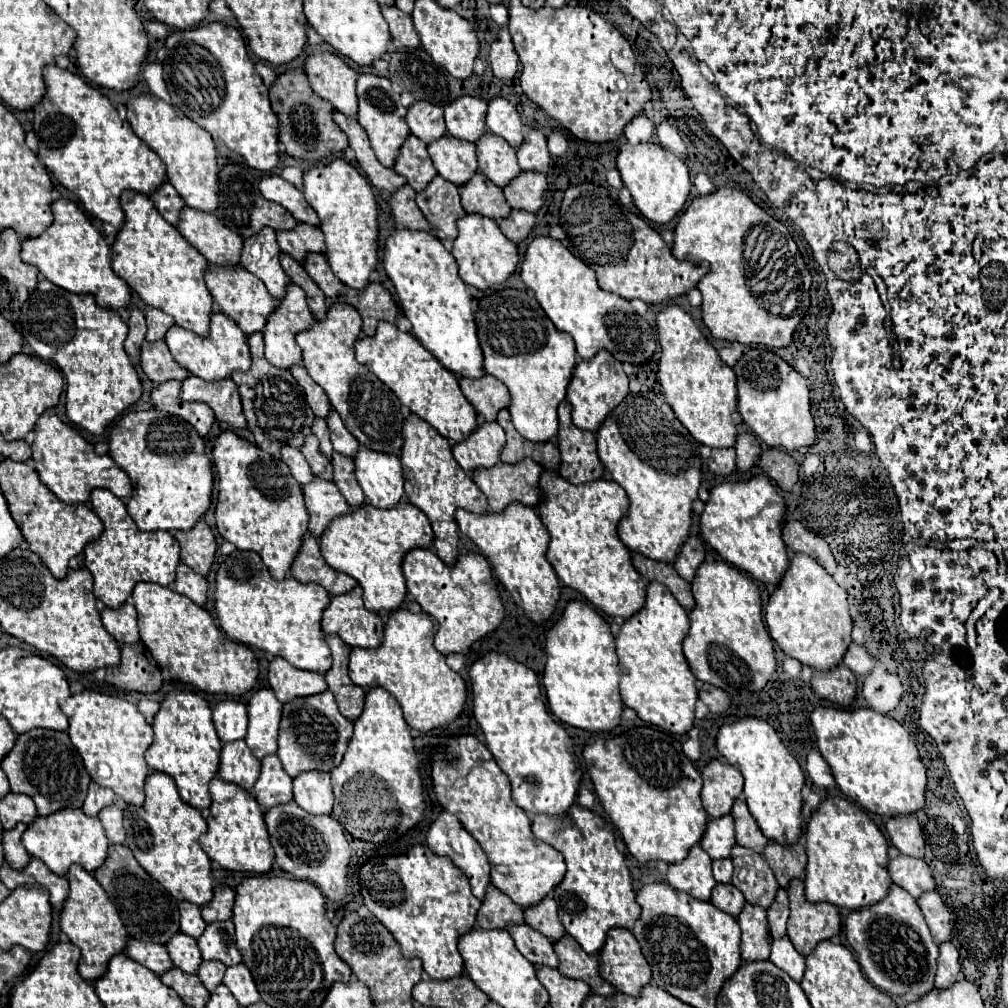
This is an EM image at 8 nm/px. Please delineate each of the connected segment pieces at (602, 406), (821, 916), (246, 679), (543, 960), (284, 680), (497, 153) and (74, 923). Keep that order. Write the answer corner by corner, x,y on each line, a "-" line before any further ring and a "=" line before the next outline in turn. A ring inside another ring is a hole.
598,351
590,361
582,361
574,367
572,379
568,385
566,399
572,405
572,421
576,427
586,431
596,431
604,417
628,395
628,377
622,369
622,363
614,359
610,351
=
802,879
788,885
790,917
788,937
798,953
808,955
818,941
830,939
840,931
840,913
830,903
810,903
804,895
=
136,583
132,591
132,603
138,611
138,629
142,643
152,653
160,667
166,667
172,679
188,683
198,691
242,695
250,691
258,677
258,661
250,647
228,641
228,637
216,627
206,609
190,601
188,597
156,583
=
520,923
520,927
506,927
512,935
518,951
534,965
548,965
556,967
558,959
552,949
552,943
548,937
540,935
536,929
532,929
528,923
=
274,657
270,661
268,681
270,681
270,687
274,689
278,701
282,701
282,703
286,703
294,697
320,693
328,687
324,681
324,675
296,669
282,657
=
484,133
484,139
476,141
476,157
480,173
488,175
488,179
498,187
504,187
520,173
516,163
516,149
508,147
504,139
492,133
=
72,865
70,871
66,873
66,879
70,885
70,895
60,911
60,929
82,951
82,959
78,963
80,975
86,981
96,981
108,967
108,961
112,959
112,955
124,949
128,933
124,923
118,917
118,911
110,903
108,895
88,871
84,871
80,865

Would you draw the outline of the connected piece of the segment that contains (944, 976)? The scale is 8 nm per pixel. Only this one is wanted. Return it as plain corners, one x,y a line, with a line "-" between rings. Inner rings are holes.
940,943
938,945
940,955
938,955
938,971
936,971
936,987
946,989
950,987
958,975
960,975
960,961
958,961
958,951
952,943

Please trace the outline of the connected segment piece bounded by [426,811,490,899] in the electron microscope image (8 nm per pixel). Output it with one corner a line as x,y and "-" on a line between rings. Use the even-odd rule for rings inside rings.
442,811
436,821
430,825
428,833
426,833
426,845
438,853
438,855
448,855
456,867
462,869
462,873
468,877
470,881
470,887
472,887
472,893
478,897
478,899
484,899
484,891
486,891
486,885
490,883
490,865
488,865
488,859
486,859
486,853
482,851
482,847
476,843
476,839
458,823
458,819
452,815
452,813
446,813

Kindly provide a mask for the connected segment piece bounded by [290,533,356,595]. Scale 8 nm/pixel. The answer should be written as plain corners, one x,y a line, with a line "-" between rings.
306,533
304,535
304,543
292,563
292,571
290,575
302,583
318,583
322,585
330,595
340,595
340,593
348,593
350,589
354,589
356,579
352,579
346,573
340,573
336,569
332,569
324,557
320,555
320,547
314,535

